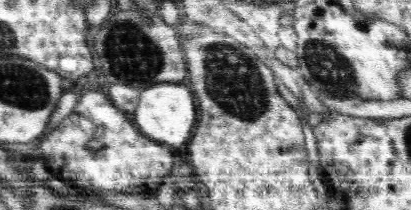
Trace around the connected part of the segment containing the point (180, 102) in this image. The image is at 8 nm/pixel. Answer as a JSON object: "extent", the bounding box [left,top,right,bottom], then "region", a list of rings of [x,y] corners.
{"extent":[130,83,197,151],"region":[[[157,83],[140,93],[137,107],[130,118],[137,130],[159,143],[163,143],[175,151],[175,147],[181,147],[184,151],[190,137],[193,135],[197,123],[197,106],[193,93],[186,83]]]}

